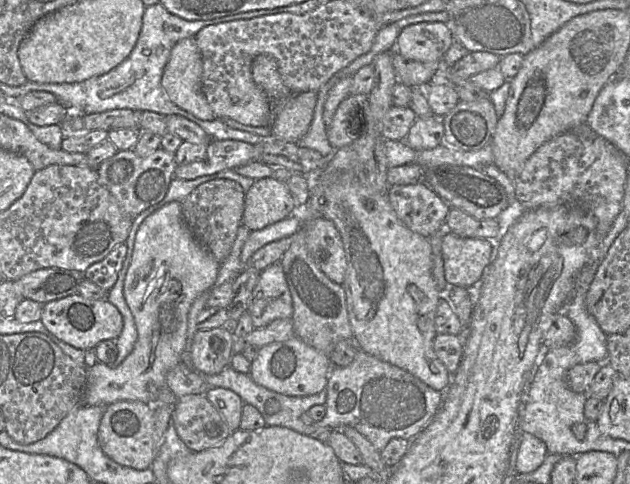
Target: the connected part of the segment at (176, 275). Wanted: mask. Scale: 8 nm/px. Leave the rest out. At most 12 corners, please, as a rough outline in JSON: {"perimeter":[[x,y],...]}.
{"perimeter":[[180,202],[136,234],[124,297],[138,338],[87,369],[83,404],[154,404],[220,263]]}

